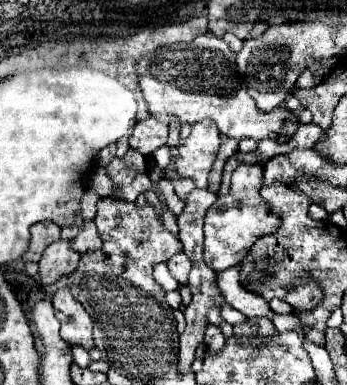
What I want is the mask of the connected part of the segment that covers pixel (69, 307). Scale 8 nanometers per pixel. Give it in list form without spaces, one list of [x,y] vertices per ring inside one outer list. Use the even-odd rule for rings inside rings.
[[[67,288],[57,290],[51,302],[55,308],[57,320],[61,322],[61,338],[69,344],[79,344],[85,350],[91,350],[93,348],[93,336],[91,336],[93,320],[85,312],[81,302],[77,302],[71,296],[71,290]]]

